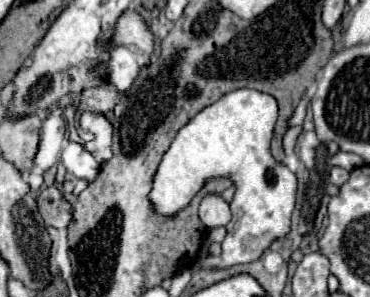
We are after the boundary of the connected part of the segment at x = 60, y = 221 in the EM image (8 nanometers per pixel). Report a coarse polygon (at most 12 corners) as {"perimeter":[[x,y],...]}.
{"perimeter":[[55,186],[41,190],[37,208],[45,224],[67,228],[71,204]]}

